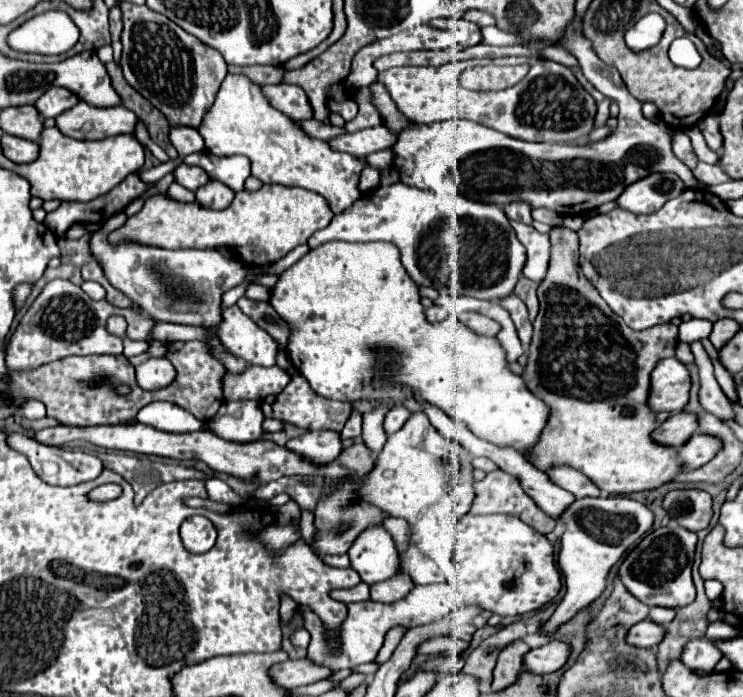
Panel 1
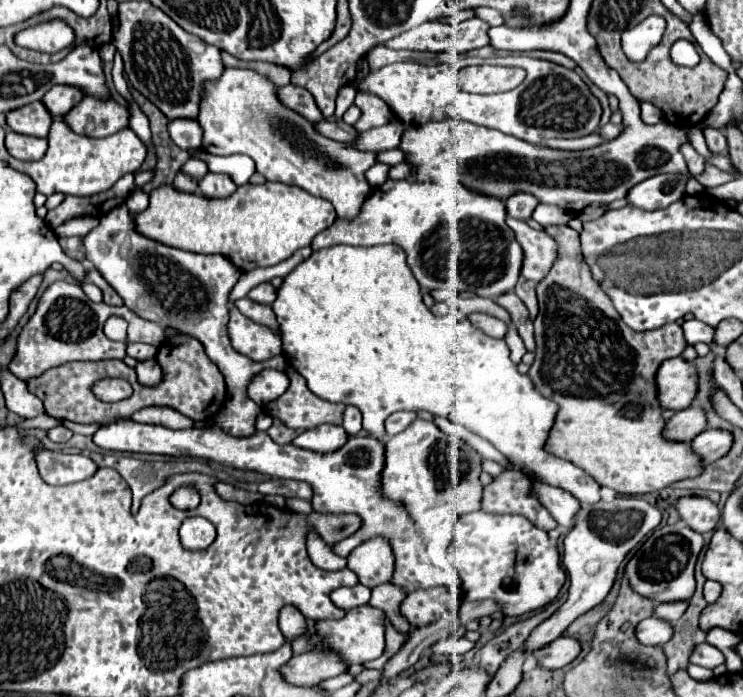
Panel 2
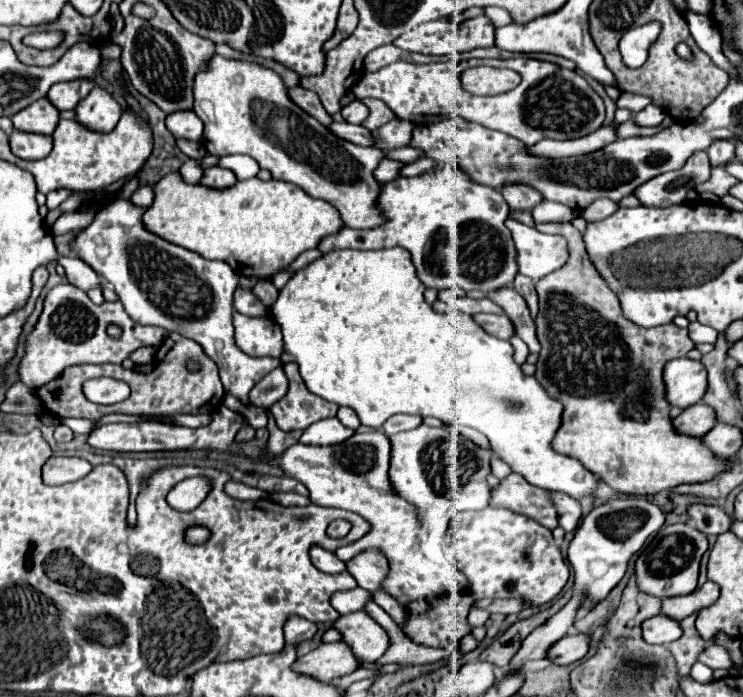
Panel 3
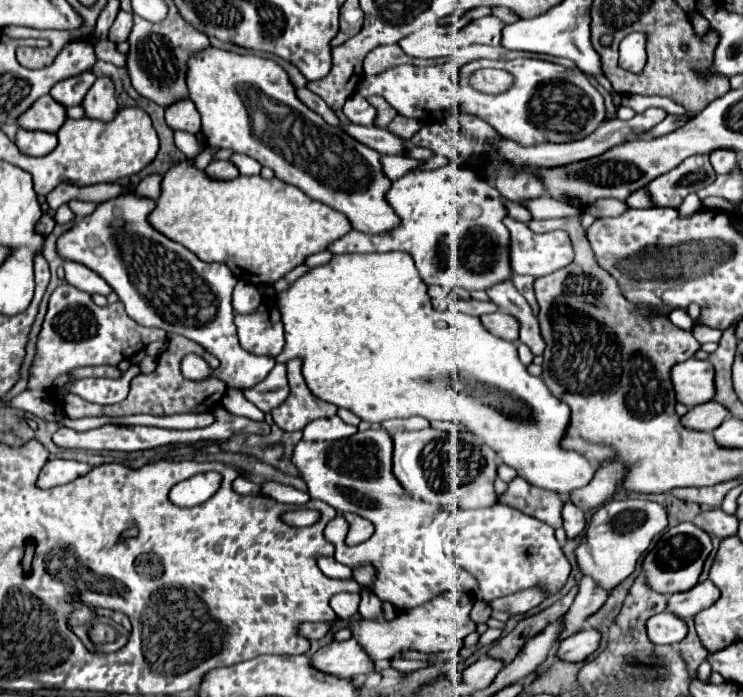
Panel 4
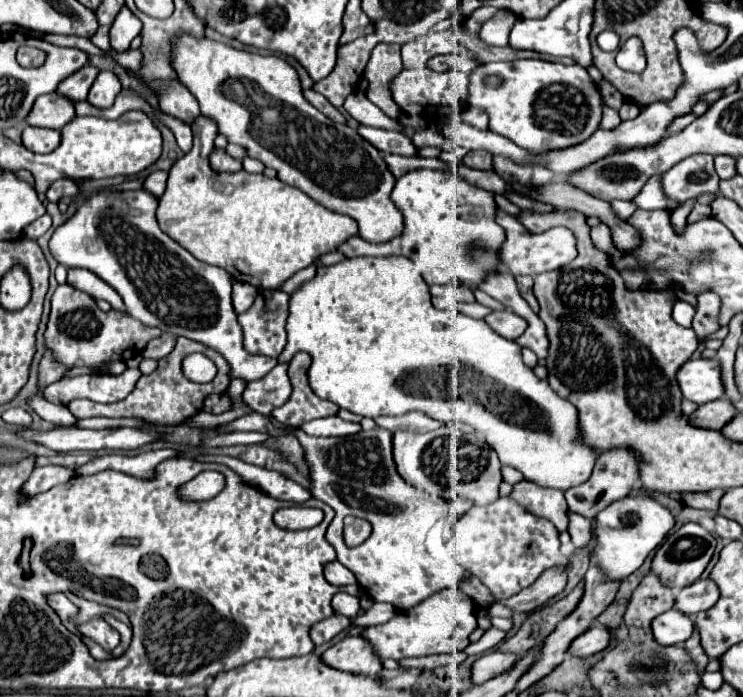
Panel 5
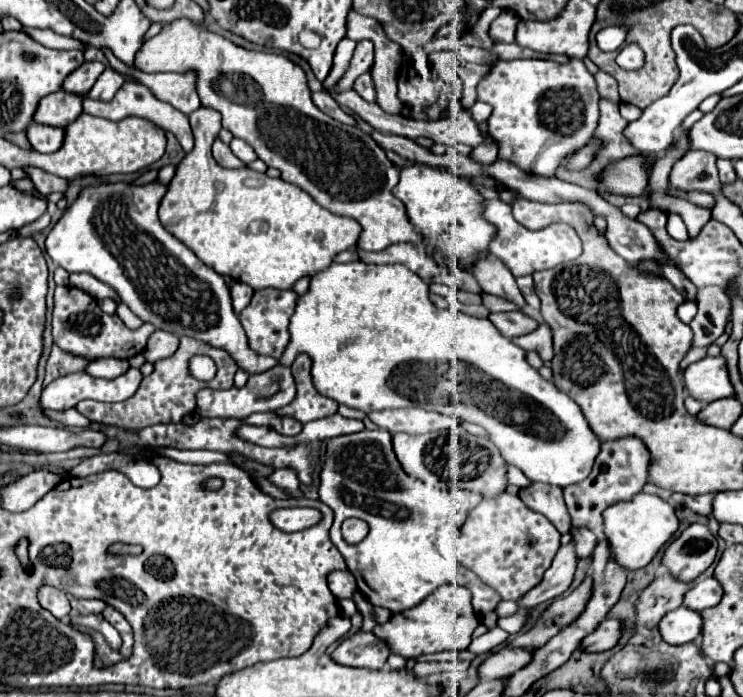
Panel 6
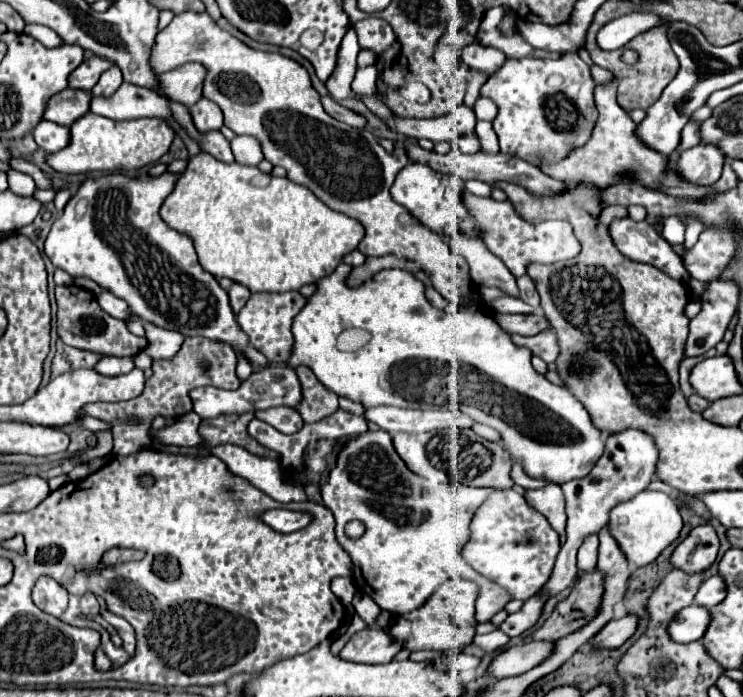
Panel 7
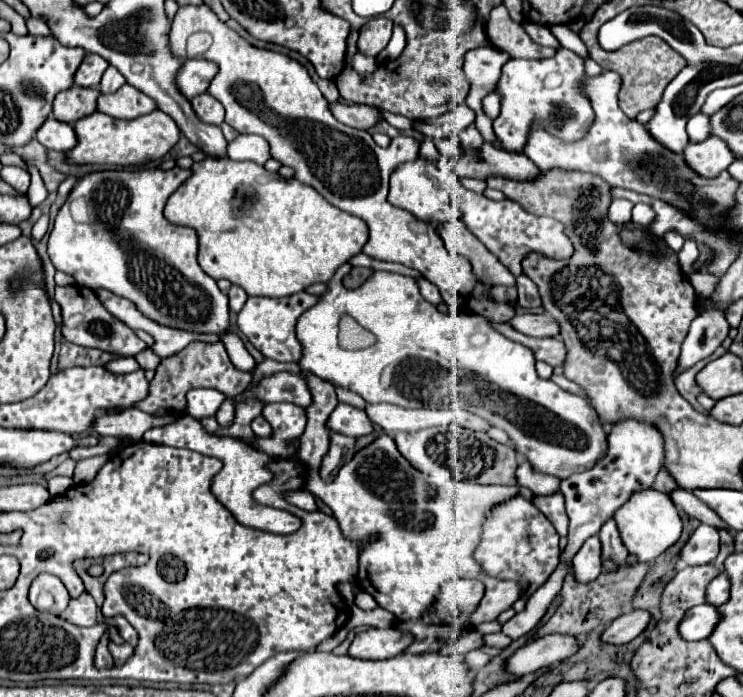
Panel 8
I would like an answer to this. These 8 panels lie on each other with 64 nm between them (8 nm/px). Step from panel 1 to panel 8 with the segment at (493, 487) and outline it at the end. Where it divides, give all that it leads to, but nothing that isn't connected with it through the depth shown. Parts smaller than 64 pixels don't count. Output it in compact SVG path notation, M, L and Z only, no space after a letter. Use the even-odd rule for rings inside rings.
M560 492L552 496L536 496L532 504L554 524L560 536L568 534L568 514L564 510L564 496Z

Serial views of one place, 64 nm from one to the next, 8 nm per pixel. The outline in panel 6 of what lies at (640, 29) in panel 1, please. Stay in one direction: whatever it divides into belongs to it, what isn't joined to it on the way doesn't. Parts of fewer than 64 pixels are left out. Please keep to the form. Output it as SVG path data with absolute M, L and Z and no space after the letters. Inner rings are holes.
M628 44L628 46L622 48L622 52L618 54L616 60L626 70L638 70L644 64L644 54L642 54L642 50L636 44Z

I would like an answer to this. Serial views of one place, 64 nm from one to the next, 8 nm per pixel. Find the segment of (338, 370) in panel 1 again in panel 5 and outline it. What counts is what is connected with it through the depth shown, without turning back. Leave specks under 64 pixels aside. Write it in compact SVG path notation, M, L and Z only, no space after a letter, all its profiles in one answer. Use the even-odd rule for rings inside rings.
M404 256L346 258L332 266L320 266L316 270L316 276L292 294L286 332L288 344L278 356L278 362L290 362L296 352L308 352L312 356L308 378L314 394L338 404L340 408L368 418L376 418L380 414L398 416L410 410L422 410L442 422L466 422L474 426L476 432L486 434L486 442L492 444L492 448L498 452L502 464L520 470L526 480L540 486L568 490L576 484L584 484L584 480L588 480L588 476L592 474L596 452L580 440L576 406L556 396L550 384L546 380L540 380L534 370L522 362L522 348L516 342L498 336L484 320L470 318L460 310L436 310L430 302L428 284L424 284L424 278L412 268L412 262ZM452 364L470 368L470 384L446 384L444 368ZM424 396L488 398L480 398L486 400L486 404L476 404L452 398L442 402L438 398Z

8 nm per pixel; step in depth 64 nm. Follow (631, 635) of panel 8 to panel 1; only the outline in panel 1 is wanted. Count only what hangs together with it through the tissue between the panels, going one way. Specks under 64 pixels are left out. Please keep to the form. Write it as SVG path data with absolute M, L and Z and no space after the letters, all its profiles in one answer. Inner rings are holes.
M552 640L552 642L548 642L548 644L544 644L544 646L536 648L536 650L530 650L524 656L524 664L534 674L556 672L566 664L570 652L572 652L570 644L560 642L560 640Z

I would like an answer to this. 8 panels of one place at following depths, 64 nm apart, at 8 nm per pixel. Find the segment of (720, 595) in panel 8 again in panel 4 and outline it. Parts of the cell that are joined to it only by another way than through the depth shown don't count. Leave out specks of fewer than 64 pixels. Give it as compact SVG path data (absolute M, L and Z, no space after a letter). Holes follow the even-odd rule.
M704 580L686 592L672 594L668 600L668 612L680 618L692 618L700 610L710 608L718 598L720 598L720 590L710 580Z

